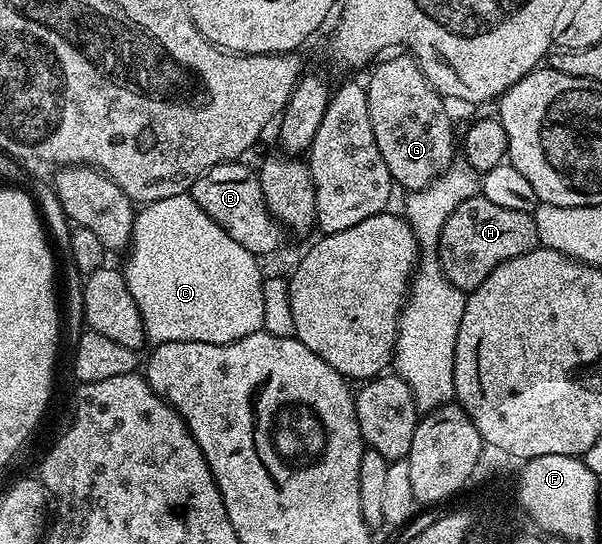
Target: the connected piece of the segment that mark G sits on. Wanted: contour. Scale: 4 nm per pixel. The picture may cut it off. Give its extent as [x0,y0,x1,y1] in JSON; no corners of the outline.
[365,56,455,191]

